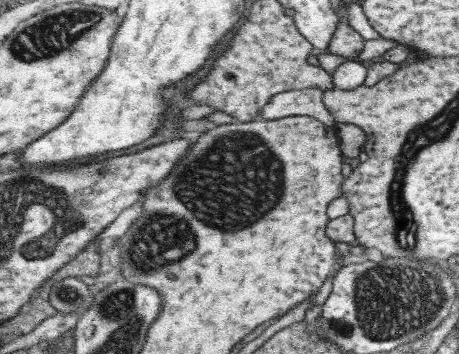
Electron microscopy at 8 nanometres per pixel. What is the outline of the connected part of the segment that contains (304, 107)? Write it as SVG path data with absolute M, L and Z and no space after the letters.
M320 88L289 90L276 94L264 108L261 117L275 120L287 116L311 116L328 127L335 126L332 114L325 110Z

